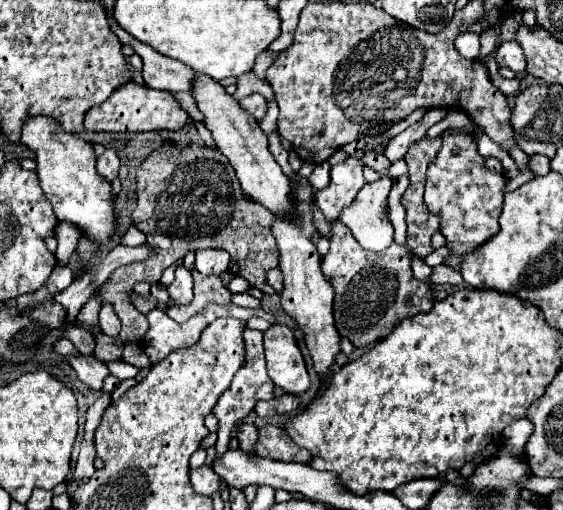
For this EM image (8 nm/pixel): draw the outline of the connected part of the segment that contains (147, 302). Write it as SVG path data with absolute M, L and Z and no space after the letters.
M130 294L130 300L132 300L132 304L138 308L138 312L142 312L142 314L148 314L150 310L154 310L156 306L158 306L158 302L156 302L156 298L154 296L138 296L138 294Z

